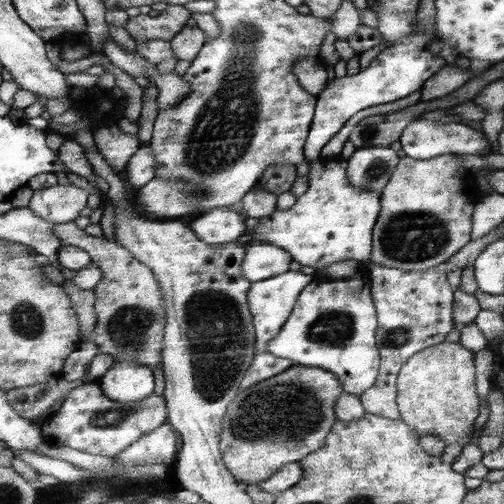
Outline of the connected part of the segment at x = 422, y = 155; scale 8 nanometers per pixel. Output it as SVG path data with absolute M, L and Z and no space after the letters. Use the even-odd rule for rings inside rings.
M419 117L413 120L399 138L400 146L405 156L415 160L429 160L436 156L447 154L485 154L492 152L491 141L484 131L477 131L460 121L441 123L440 121L422 120Z

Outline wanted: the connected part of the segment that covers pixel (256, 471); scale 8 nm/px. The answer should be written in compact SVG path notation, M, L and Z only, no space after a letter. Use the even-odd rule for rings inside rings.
M295 364L240 391L223 419L222 456L227 468L242 485L259 485L287 464L319 451L338 422L337 403L345 392L335 373Z

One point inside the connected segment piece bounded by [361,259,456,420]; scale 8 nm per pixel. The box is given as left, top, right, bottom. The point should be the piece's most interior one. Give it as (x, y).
(415, 308)

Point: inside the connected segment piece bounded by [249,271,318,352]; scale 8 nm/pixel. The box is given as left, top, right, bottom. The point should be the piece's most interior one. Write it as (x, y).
(272, 302)

